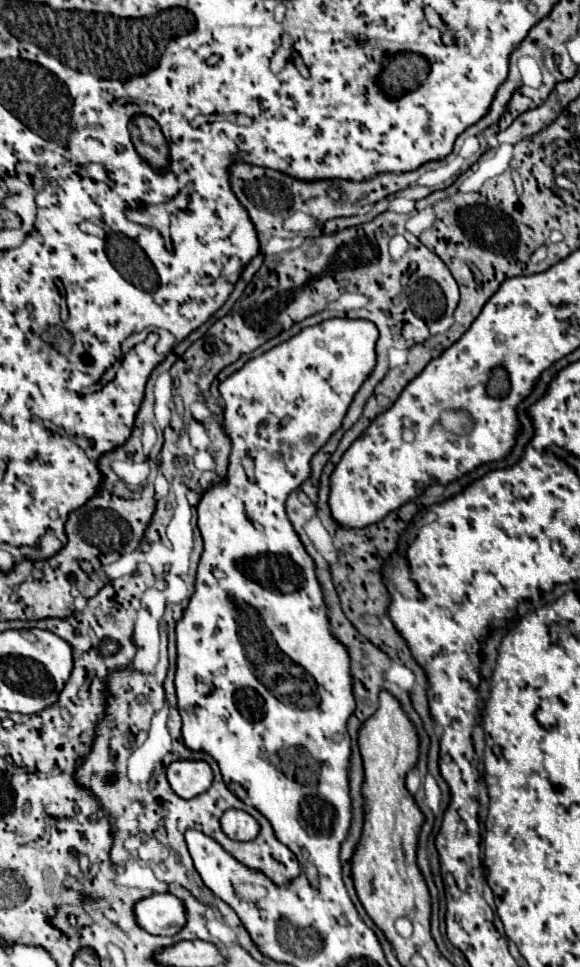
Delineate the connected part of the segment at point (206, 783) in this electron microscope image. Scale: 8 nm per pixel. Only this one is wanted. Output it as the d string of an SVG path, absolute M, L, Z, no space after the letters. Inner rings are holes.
M176 760L168 766L168 782L180 798L194 798L210 788L212 768L204 760Z

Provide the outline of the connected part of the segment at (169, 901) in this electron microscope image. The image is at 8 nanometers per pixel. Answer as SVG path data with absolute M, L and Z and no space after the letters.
M170 892L152 894L136 904L136 922L146 932L176 936L186 926L186 906Z

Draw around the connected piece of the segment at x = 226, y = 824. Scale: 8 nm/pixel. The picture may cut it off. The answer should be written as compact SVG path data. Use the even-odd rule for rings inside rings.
M234 808L226 810L224 816L220 818L220 824L232 840L240 840L240 842L254 840L260 832L260 824L256 822L256 818L244 810L234 810Z

